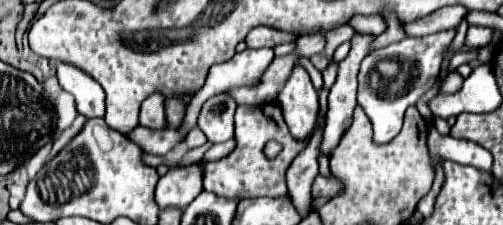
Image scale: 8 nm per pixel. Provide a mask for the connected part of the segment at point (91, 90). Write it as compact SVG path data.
M55 62L57 68L57 78L63 90L67 90L77 104L79 114L87 118L97 118L105 114L105 94L103 88L81 68L65 62Z

